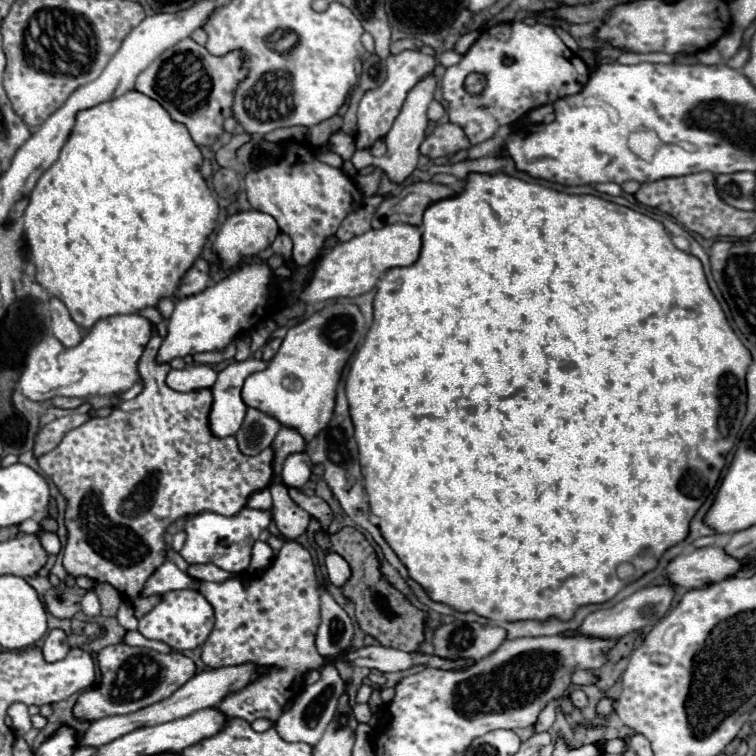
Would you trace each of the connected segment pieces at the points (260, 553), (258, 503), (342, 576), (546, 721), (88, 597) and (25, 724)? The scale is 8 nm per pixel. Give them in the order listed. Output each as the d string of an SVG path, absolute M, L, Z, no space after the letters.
M258 540L258 542L254 544L254 550L252 550L252 562L250 562L248 574L250 574L252 578L260 576L260 574L272 564L272 558L274 558L272 548L270 548L266 542L260 542L260 540Z
M268 488L260 490L260 492L254 492L250 498L248 498L248 508L254 508L254 510L270 510L272 508L272 496L268 492Z
M334 552L326 554L326 568L328 568L330 582L334 586L342 586L350 578L350 566L348 566L348 562L342 556L334 554Z
M554 700L554 702L550 702L550 704L540 712L540 716L538 716L536 724L534 724L534 732L546 732L546 730L554 724L554 718L556 718L554 710L556 710L558 706L560 706L560 700Z
M94 588L86 590L86 594L84 594L84 598L82 598L82 612L86 616L90 616L90 618L100 614L100 602L98 602L98 596L96 596Z
M20 702L12 704L10 710L8 710L8 716L12 718L12 730L14 730L16 736L24 736L32 728L26 704L20 704Z

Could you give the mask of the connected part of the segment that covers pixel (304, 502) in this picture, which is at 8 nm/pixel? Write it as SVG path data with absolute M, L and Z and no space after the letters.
M288 488L288 494L290 494L292 500L294 500L298 506L302 506L310 516L318 518L324 530L328 530L328 524L330 524L330 520L332 520L332 512L330 512L330 506L328 506L322 498L318 498L318 496L306 496L300 488Z

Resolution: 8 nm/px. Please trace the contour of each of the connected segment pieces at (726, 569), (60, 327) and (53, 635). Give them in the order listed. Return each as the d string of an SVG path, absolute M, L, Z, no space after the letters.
M706 546L672 558L666 566L666 576L670 584L682 588L702 588L704 584L726 580L738 568L742 568L740 560L730 558L722 548Z
M52 298L52 334L66 348L72 348L82 340L82 328L72 320L68 308L58 298Z
M54 628L46 634L44 638L44 644L42 644L42 652L44 652L44 658L48 662L56 662L56 660L62 660L66 654L68 654L70 646L68 646L68 640L66 640L66 632L60 630L60 628Z

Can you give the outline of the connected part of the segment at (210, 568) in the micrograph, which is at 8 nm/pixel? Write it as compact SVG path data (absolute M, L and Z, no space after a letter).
M190 564L188 566L188 576L194 580L210 580L210 582L224 582L230 578L230 572L216 568L214 564Z

